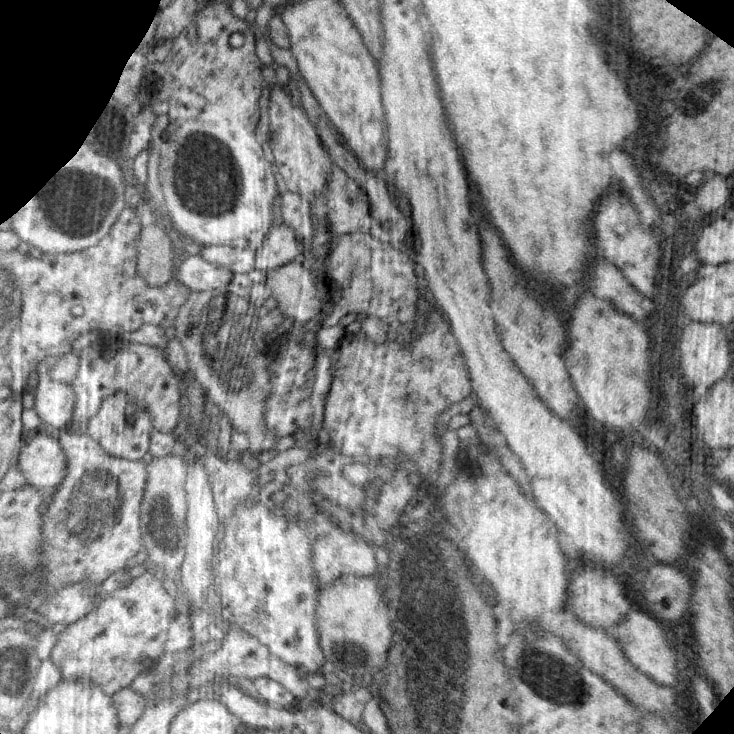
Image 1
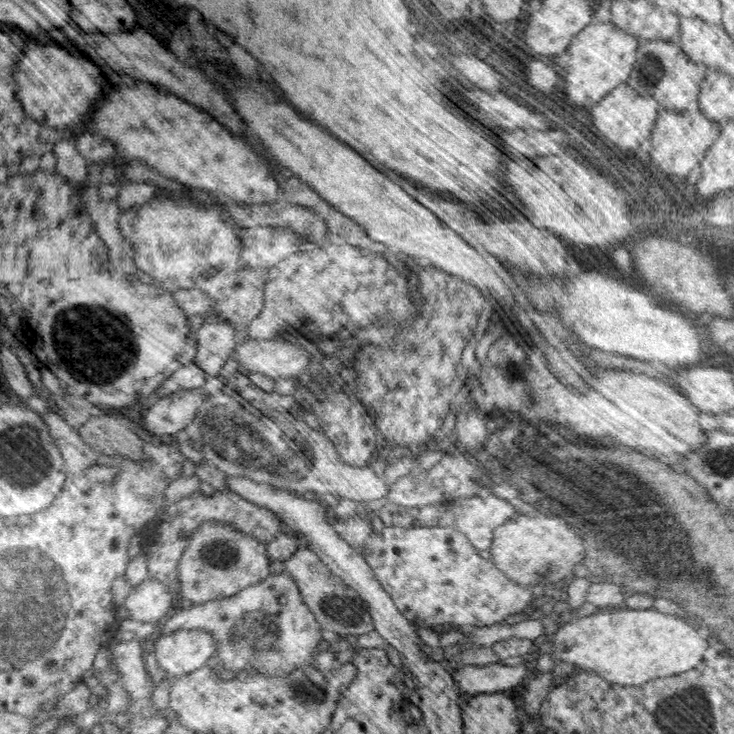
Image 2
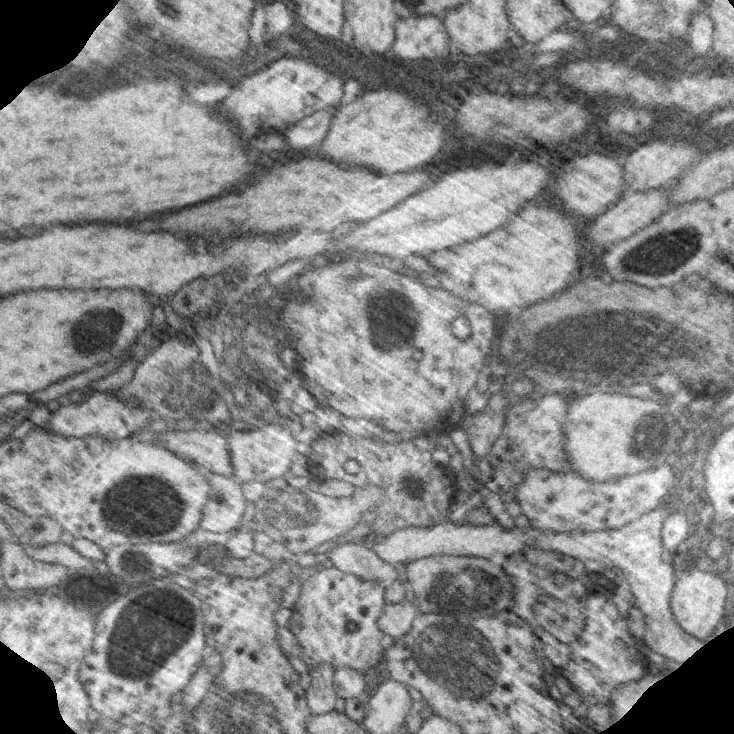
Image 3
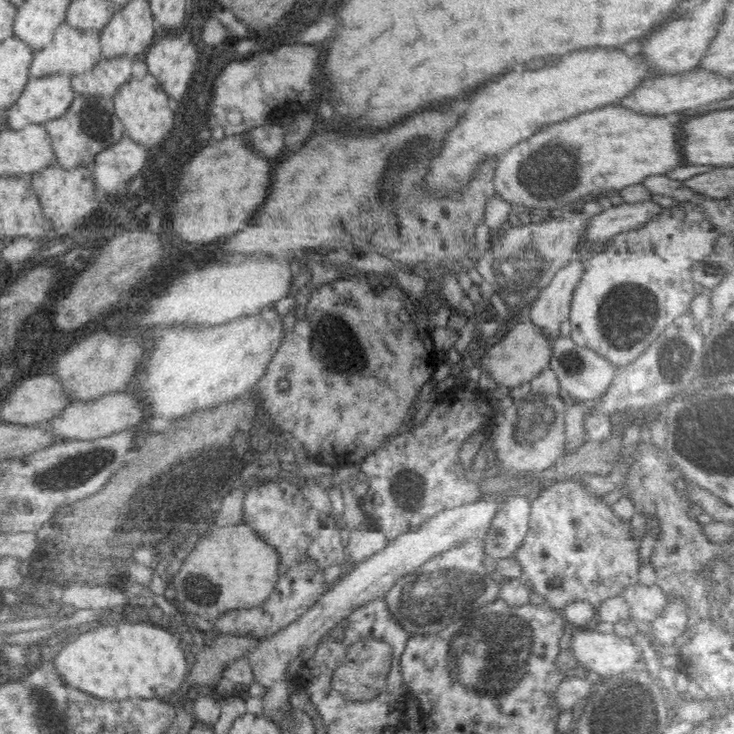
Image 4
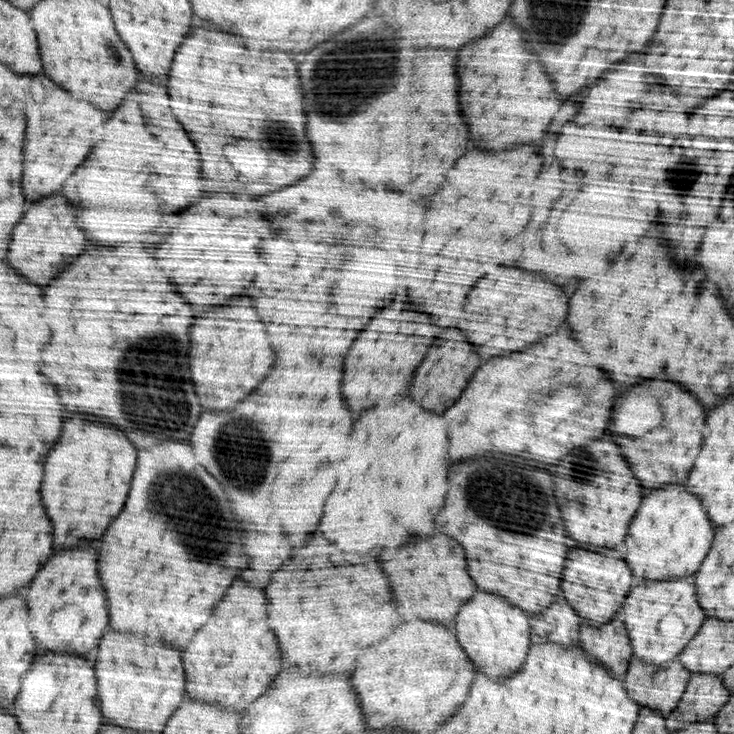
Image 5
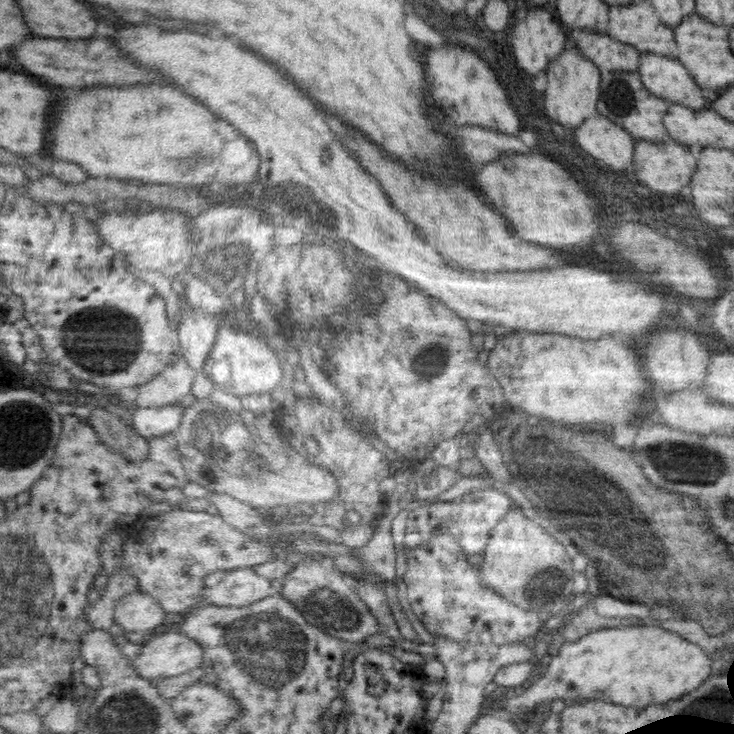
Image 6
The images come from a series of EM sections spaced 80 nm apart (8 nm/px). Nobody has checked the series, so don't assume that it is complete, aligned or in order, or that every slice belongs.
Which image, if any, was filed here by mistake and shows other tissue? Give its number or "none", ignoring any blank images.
5

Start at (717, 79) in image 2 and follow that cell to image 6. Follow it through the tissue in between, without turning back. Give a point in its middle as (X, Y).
(695, 129)

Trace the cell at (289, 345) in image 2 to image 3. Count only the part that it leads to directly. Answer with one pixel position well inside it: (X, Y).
(263, 456)

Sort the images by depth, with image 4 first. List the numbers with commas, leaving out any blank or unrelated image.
4, 3, 6, 1, 2

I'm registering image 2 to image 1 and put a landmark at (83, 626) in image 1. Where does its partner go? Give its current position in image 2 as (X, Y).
(335, 717)

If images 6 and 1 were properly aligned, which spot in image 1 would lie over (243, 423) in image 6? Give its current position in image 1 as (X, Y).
(250, 314)

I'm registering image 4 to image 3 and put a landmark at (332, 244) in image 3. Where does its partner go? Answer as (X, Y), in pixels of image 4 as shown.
(321, 259)

